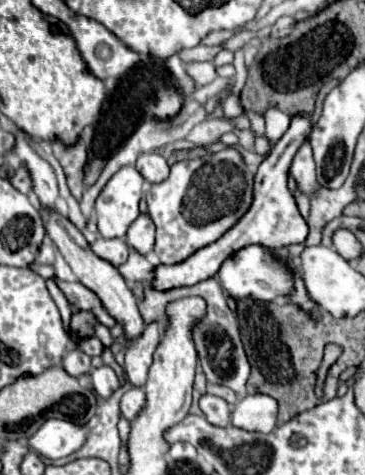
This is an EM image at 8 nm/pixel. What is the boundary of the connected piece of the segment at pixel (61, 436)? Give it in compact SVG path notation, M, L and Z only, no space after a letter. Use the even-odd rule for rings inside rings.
M47 419L39 431L29 439L29 449L59 459L77 451L87 441L87 425L65 419Z

